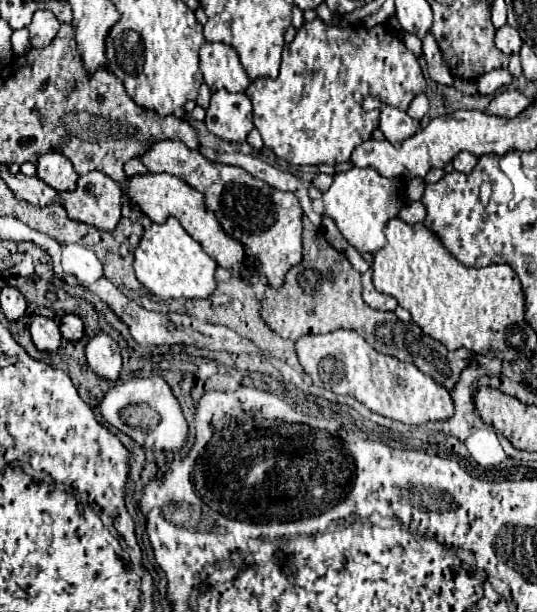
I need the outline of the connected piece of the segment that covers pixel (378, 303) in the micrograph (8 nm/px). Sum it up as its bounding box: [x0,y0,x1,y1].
[361,270,397,312]

